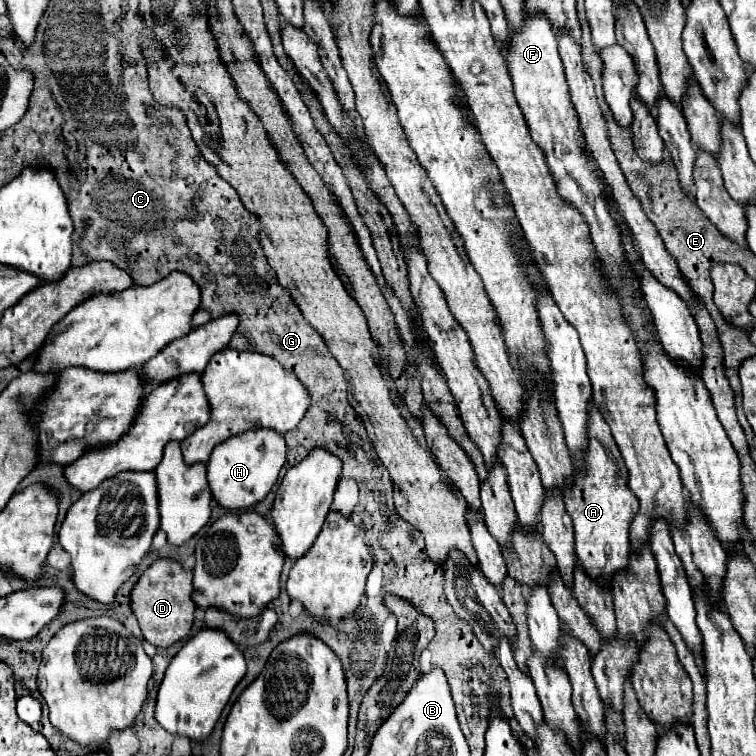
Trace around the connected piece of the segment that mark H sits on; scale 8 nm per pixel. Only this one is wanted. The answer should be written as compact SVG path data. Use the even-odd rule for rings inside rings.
M251 429L215 447L215 451L211 453L211 459L207 461L207 481L219 505L227 509L241 509L265 499L265 495L275 485L283 463L285 463L283 435L271 429L267 431Z

